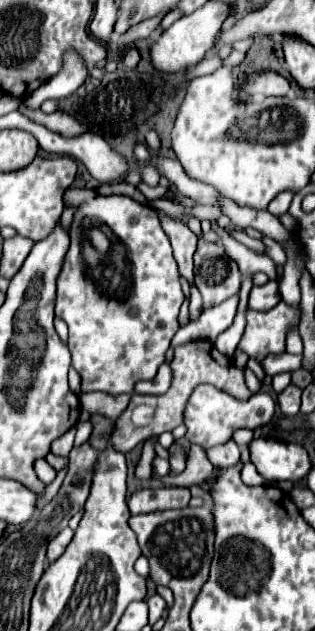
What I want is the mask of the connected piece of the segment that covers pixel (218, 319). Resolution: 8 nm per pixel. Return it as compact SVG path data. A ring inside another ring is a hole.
M238 295L226 299L224 303L212 307L212 309L204 309L196 321L180 327L174 335L168 349L168 351L172 351L172 359L174 347L186 341L198 339L214 341L226 327L232 325L236 311L238 311Z

